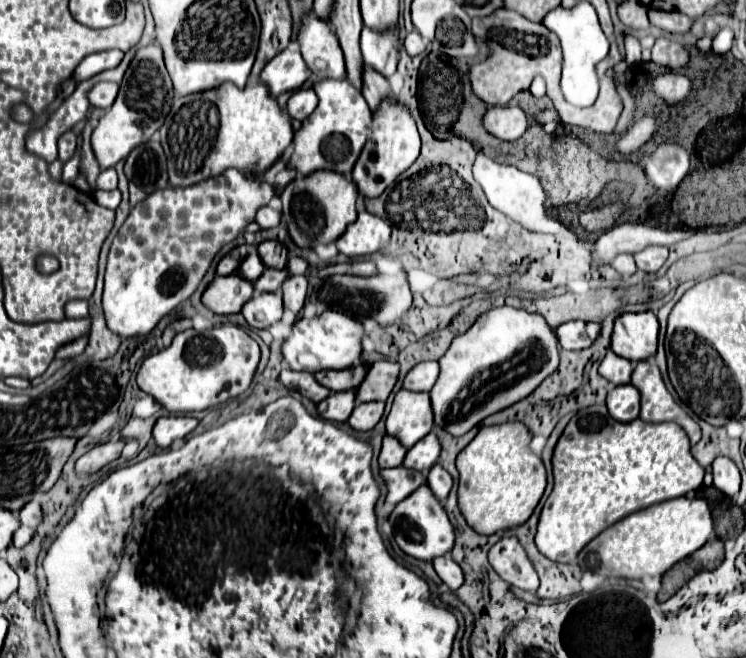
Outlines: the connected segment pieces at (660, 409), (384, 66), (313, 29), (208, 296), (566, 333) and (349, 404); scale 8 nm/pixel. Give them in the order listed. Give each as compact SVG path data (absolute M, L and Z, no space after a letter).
M647 358L637 362L631 384L641 392L641 414L639 418L645 422L677 422L689 436L691 446L695 446L701 438L701 428L691 416L677 406L673 396L667 392L661 372L655 364L655 358Z
M399 26L381 32L373 32L373 28L363 28L361 52L365 64L373 66L377 72L389 78L397 70L399 60Z
M305 12L301 16L297 44L315 80L345 76L343 52L327 20L321 20L315 14Z
M239 274L217 276L213 284L203 292L203 304L215 314L235 314L241 312L245 302L253 298L253 284Z
M573 320L573 322L561 324L559 328L555 328L555 332L557 332L561 350L583 350L595 342L599 334L599 324Z
M331 392L323 402L317 404L321 418L333 422L345 422L355 408L355 392Z

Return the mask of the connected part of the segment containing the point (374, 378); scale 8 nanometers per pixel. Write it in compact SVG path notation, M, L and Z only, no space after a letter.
M373 362L363 384L355 390L357 402L373 402L373 400L387 400L395 382L399 378L399 362Z

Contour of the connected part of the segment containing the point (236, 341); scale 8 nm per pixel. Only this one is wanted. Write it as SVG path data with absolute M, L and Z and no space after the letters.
M235 324L205 332L185 330L173 338L171 346L145 358L137 374L137 386L169 412L197 412L243 394L257 364L259 344Z

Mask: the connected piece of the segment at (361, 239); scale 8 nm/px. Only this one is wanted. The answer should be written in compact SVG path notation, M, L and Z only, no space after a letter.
M363 210L359 212L359 218L347 226L343 236L335 244L347 258L359 258L377 252L381 244L389 240L389 236L391 226L383 218Z

